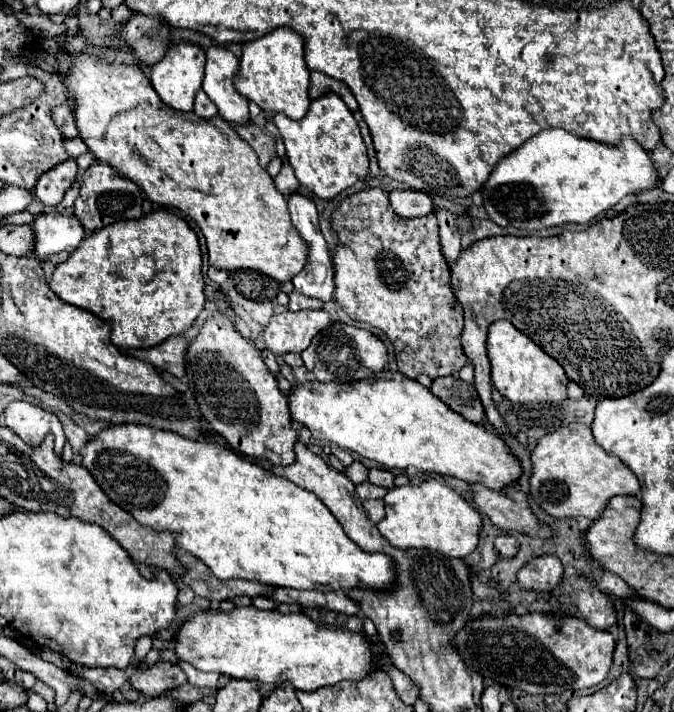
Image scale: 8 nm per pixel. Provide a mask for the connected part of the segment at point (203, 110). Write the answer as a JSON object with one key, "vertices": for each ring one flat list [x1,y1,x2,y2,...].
{"vertices":[[198,92,196,100,194,100,194,114,200,116,200,118,212,118,212,116,218,114,218,110,204,92]]}

